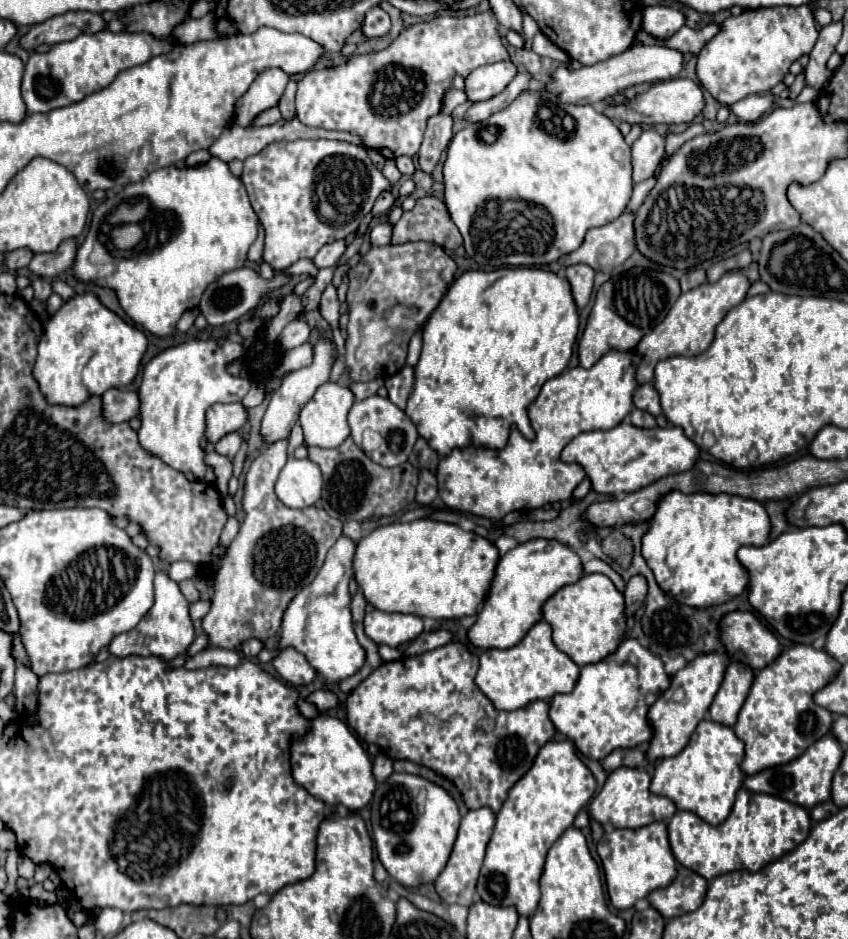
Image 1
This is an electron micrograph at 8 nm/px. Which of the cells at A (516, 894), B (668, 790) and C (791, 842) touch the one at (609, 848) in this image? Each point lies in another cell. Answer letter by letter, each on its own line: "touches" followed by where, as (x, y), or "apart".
A: apart
B: apart
C: touches (670, 844)

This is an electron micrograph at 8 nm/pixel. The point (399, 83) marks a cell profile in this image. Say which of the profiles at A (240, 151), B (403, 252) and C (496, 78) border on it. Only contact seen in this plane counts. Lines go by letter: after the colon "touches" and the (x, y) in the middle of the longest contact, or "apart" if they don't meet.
A: touches (331, 129)
B: apart
C: touches (487, 64)

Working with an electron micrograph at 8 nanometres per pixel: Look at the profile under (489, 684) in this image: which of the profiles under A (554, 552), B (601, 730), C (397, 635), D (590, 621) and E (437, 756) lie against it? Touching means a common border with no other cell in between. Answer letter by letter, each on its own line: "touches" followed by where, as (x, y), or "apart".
A: touches (514, 644)
B: touches (570, 690)
C: apart
D: touches (556, 645)
E: touches (491, 701)

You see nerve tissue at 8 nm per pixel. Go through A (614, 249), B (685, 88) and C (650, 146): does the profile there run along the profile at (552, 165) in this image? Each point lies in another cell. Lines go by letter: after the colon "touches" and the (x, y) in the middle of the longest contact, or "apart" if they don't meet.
A: touches (586, 232)
B: touches (606, 115)
C: touches (631, 166)

